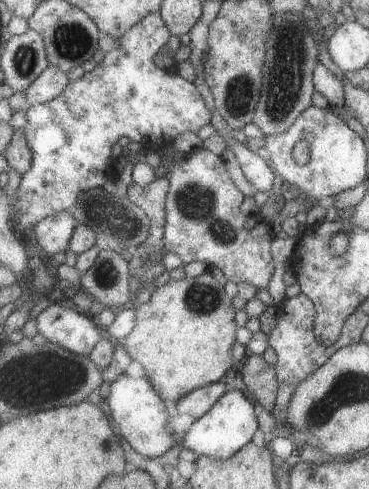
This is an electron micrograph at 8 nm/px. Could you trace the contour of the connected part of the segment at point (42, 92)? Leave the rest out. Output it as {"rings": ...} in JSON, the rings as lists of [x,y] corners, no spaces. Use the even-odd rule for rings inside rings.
{"rings":[[[51,65],[25,91],[26,99],[30,105],[48,103],[56,99],[68,87],[70,82],[67,72]]]}

